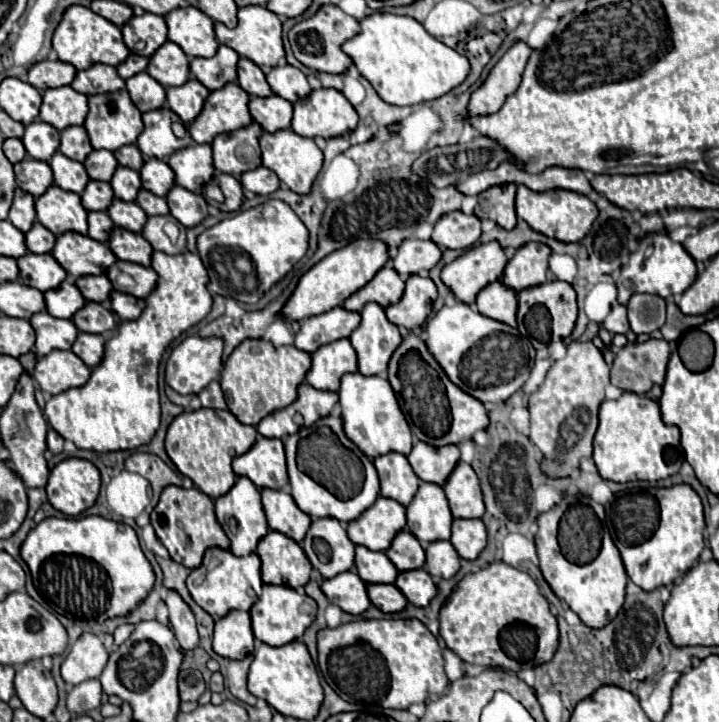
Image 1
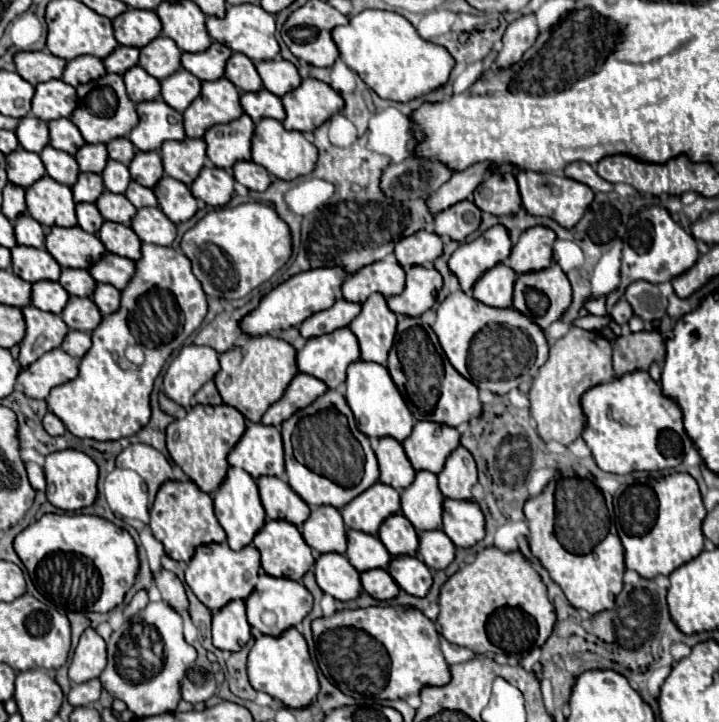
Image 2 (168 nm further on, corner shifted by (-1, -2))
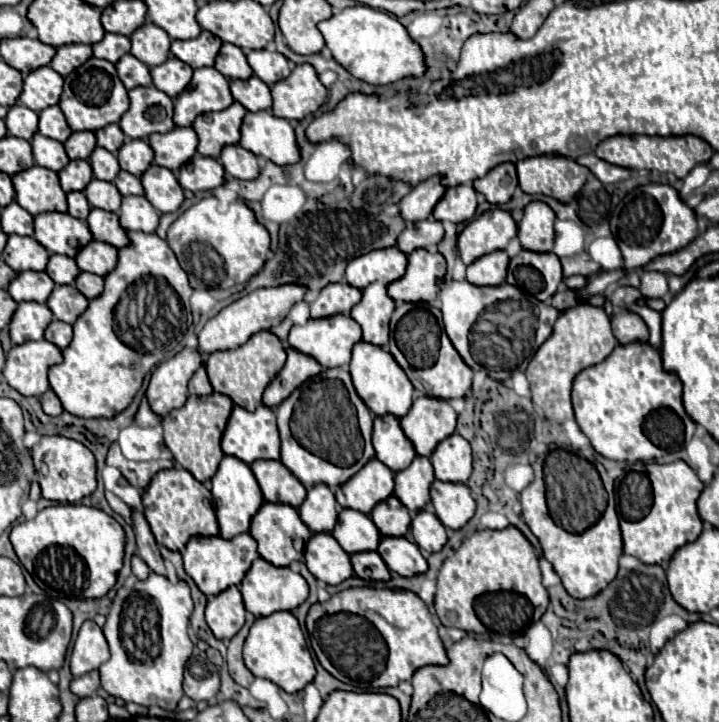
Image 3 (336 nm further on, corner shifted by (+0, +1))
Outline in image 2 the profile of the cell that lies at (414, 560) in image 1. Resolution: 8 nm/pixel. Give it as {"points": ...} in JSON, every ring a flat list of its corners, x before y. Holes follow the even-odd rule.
{"points":[[400,513,388,517,382,523,378,537,392,557,400,557,400,555,412,557,418,551,418,535,410,525,410,521,406,521,406,517,402,517]]}

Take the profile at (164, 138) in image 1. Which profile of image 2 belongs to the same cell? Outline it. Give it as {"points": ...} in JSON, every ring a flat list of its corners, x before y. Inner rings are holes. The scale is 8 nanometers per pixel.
{"points":[[162,99,156,101,144,101,136,105,138,109,138,125,130,131,130,141,140,151,160,151,164,141,184,141,184,125,182,115,168,107],[170,115,174,115,178,121,170,123]]}

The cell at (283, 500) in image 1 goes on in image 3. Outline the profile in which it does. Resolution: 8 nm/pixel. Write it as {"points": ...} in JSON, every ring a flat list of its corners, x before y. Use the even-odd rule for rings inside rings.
{"points":[[253,462,251,470,261,486,267,502,283,502,297,508,305,500,305,486,291,474,287,466,277,462]]}

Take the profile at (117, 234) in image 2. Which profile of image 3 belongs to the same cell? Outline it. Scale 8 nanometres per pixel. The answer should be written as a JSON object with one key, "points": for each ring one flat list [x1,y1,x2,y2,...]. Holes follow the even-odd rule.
{"points":[[91,208,89,216,87,216,87,226,89,226,95,240,107,242,107,244,111,244,115,248,123,248,123,246,129,244,127,232,121,228,119,218,113,212]]}

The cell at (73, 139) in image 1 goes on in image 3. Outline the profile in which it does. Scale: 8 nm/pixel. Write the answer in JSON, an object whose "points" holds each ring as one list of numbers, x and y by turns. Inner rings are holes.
{"points":[[49,106,49,108,45,108,45,110,39,112,37,130,43,136,53,138,53,140,59,140,59,142,65,142,71,136,71,128,67,126,65,116,61,114,61,108,59,106]]}

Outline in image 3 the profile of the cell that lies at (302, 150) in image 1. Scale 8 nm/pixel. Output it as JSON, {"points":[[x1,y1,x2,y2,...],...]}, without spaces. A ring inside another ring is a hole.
{"points":[[269,110,245,114,239,144,255,156,265,156,279,166,299,162,299,148,291,124,285,118,273,116]]}

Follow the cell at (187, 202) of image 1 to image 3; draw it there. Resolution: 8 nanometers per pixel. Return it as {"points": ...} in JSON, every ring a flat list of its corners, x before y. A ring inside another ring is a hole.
{"points":[[151,164,141,174,141,184,145,190,145,198,159,212,175,212,185,198,175,174,155,164]]}

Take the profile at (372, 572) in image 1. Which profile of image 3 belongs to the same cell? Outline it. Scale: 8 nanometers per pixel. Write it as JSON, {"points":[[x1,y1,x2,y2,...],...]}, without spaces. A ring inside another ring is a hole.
{"points":[[345,508,339,512,337,524,331,530,331,534,347,554,377,550,381,538,369,514,361,514,359,510,345,510]]}

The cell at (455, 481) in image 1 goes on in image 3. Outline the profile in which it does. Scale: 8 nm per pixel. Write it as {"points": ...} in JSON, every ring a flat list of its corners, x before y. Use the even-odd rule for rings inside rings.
{"points":[[459,434,441,440,429,458,435,468,435,478,443,482,465,484,471,476,471,446]]}

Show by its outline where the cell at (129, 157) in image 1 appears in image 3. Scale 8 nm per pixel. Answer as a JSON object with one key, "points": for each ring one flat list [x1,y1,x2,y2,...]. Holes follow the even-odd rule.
{"points":[[117,124,103,126,101,130,95,130,95,138,97,138,97,146,103,146,103,148,107,148,113,154,125,142,125,134,121,132,121,128]]}

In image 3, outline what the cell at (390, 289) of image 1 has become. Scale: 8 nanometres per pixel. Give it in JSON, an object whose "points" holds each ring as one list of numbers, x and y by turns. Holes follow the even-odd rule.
{"points":[[389,246,385,250,371,250,361,258,353,258,347,266,347,282,359,290,379,280,383,284,391,284,405,274,407,256,397,250,397,246]]}

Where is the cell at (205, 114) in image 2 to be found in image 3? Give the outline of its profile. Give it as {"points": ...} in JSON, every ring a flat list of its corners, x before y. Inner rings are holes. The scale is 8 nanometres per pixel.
{"points":[[197,68,189,86,175,98,173,122,177,126,191,126,195,116,225,110,231,102,229,80,215,68]]}

